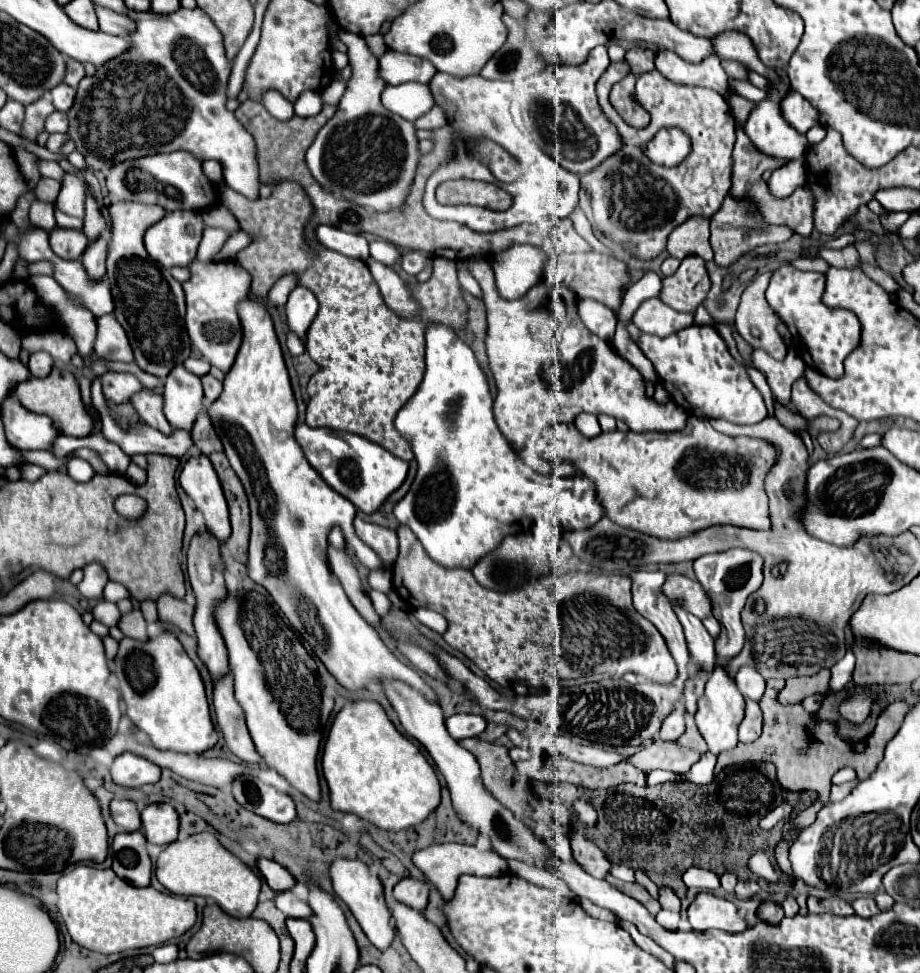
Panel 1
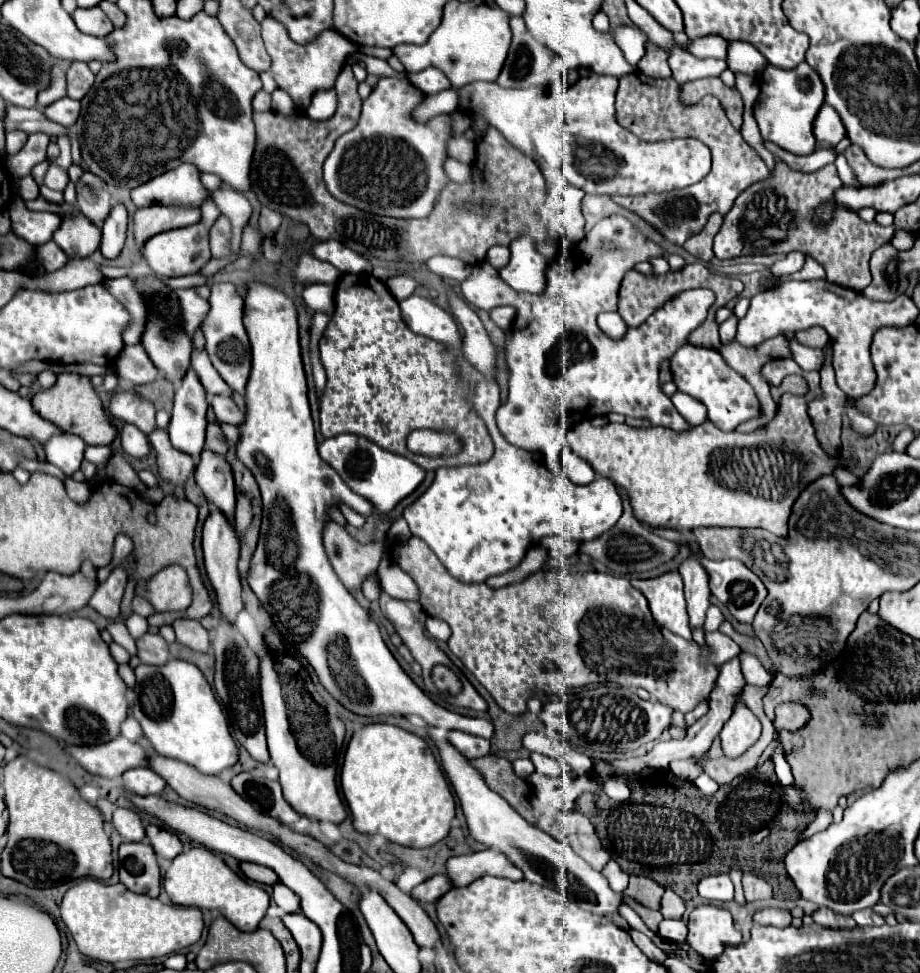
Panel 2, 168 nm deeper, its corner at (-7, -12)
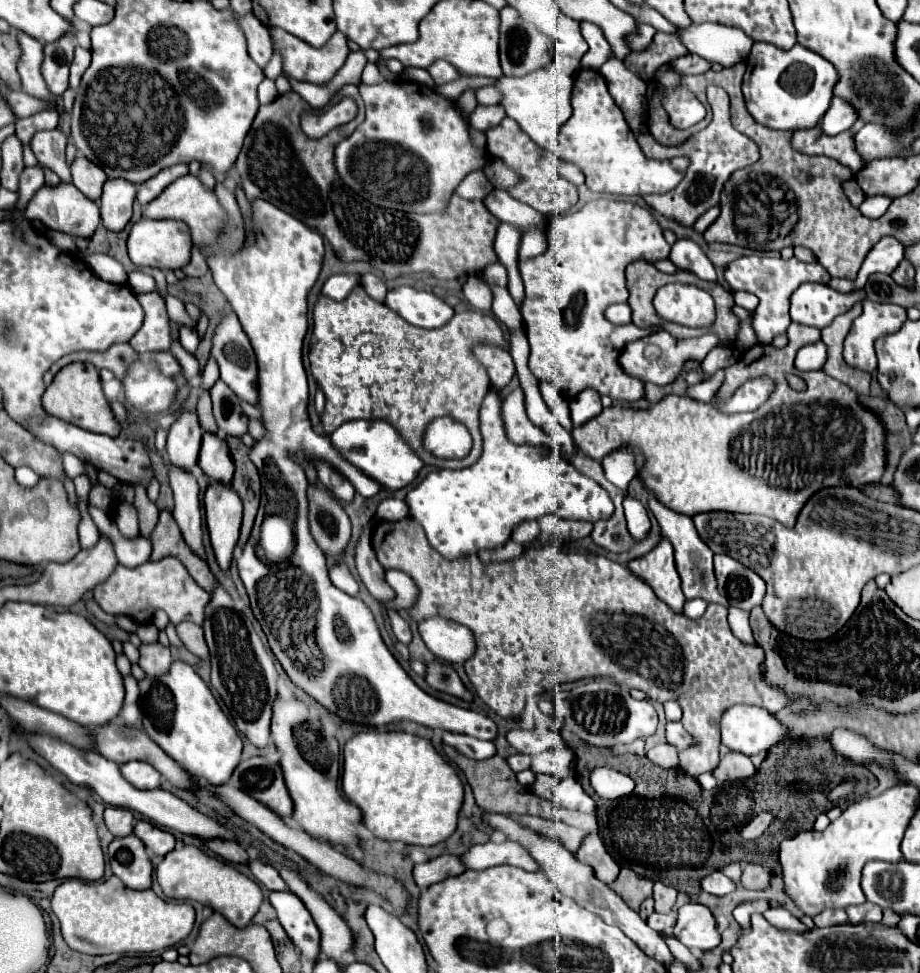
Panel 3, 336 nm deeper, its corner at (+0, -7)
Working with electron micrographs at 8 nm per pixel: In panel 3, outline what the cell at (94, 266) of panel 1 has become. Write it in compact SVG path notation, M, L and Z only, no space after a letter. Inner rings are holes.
M108 179L100 197L102 225L110 231L122 231L132 217L132 203L138 187L126 179Z

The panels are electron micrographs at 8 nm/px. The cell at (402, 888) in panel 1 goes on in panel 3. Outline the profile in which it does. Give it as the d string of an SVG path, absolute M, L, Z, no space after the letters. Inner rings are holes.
M446 853L446 855L432 859L432 861L416 865L414 867L414 881L420 889L424 889L424 887L430 887L432 883L438 883L446 877L452 877L452 875L458 875L464 871L466 871L466 865L462 863L462 857Z

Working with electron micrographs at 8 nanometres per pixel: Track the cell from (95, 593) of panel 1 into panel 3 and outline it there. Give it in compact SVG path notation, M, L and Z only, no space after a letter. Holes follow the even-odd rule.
M164 557L160 561L148 561L138 567L118 565L108 581L94 587L94 599L102 611L110 615L126 615L138 625L148 625L154 619L154 611L164 609L172 623L192 621L202 625L204 607L210 601L210 595L190 577L186 567L176 557Z

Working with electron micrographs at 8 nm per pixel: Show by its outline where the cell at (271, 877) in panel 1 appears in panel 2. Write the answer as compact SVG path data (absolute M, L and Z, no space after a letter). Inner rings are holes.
M241 862L241 870L247 878L251 878L255 882L261 882L261 884L267 884L267 886L275 886L279 882L277 874L271 868L265 868L265 866L259 866L259 864Z

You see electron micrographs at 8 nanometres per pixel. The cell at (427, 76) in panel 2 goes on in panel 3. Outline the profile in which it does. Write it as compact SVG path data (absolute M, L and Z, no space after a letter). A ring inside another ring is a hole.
M438 61L438 63L432 63L428 67L428 73L434 77L436 85L444 85L444 83L450 83L450 81L456 81L460 77L458 69L452 67L450 63L446 61Z

